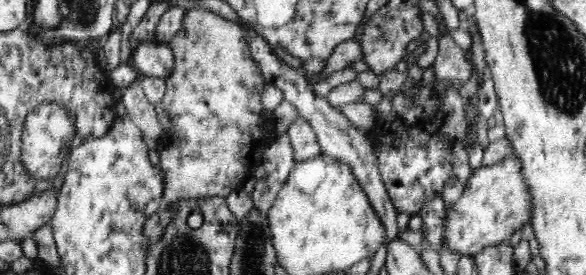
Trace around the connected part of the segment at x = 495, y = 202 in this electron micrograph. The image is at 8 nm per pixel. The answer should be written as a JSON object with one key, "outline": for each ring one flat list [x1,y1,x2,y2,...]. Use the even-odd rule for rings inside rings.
{"outline":[[506,158,496,165,471,169,464,191,443,213,441,249,460,256,475,256,490,247,510,239,514,231,530,224,529,192,520,175,519,161]]}

